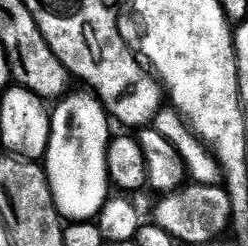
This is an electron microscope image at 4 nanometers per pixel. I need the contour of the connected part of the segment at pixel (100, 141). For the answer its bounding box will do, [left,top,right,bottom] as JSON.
[53,102,112,223]

